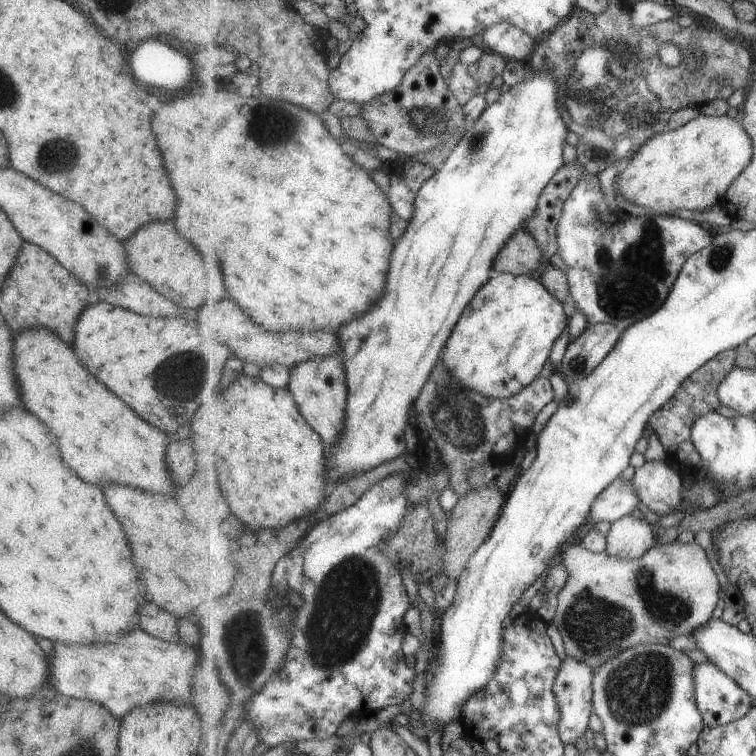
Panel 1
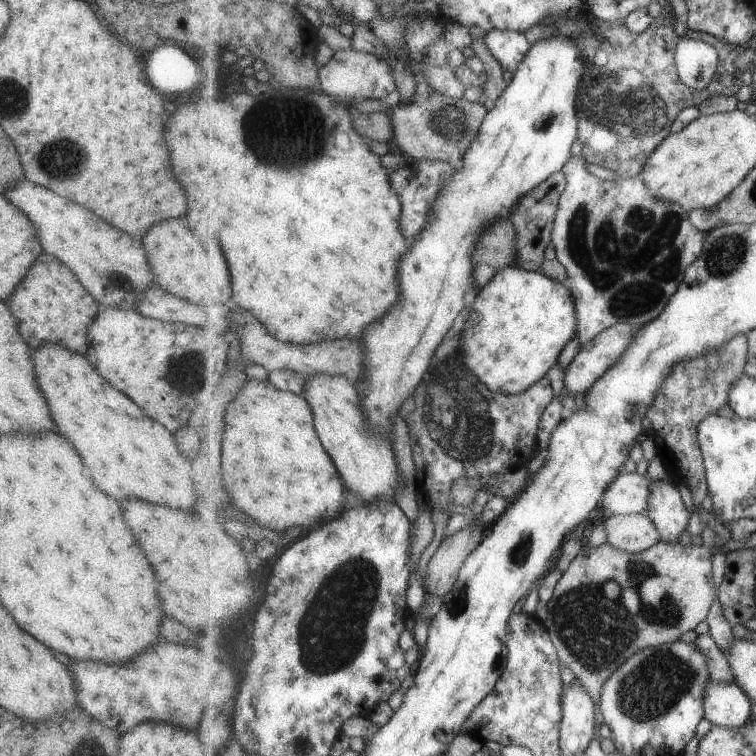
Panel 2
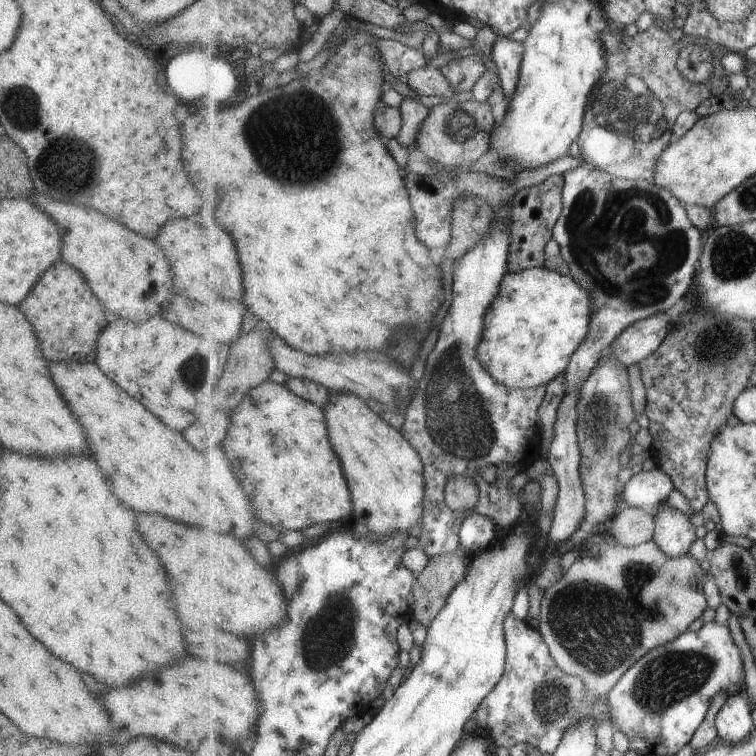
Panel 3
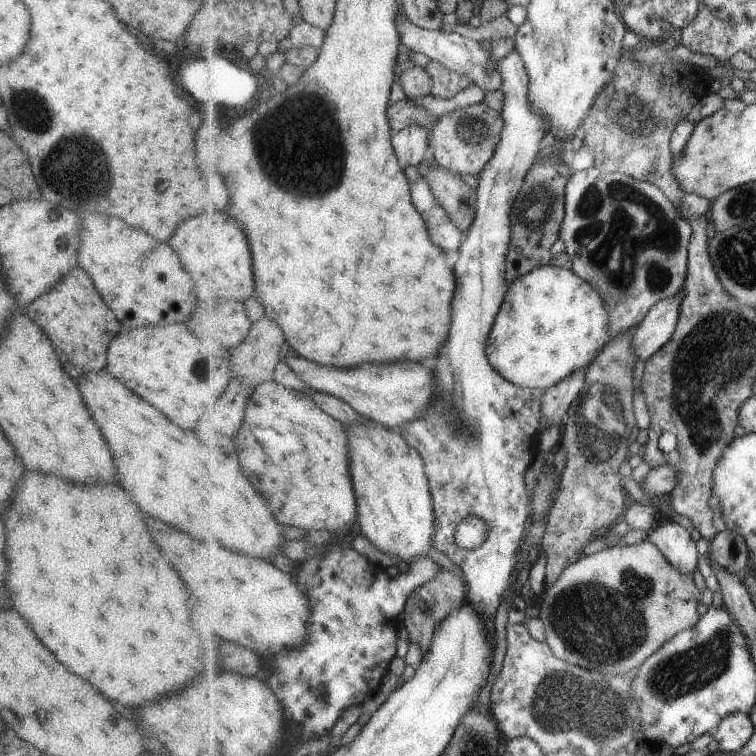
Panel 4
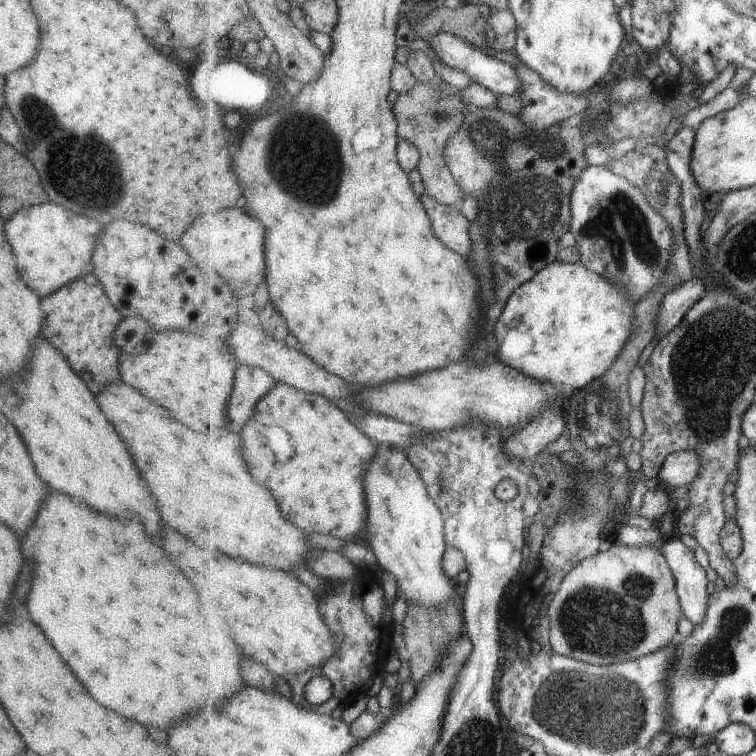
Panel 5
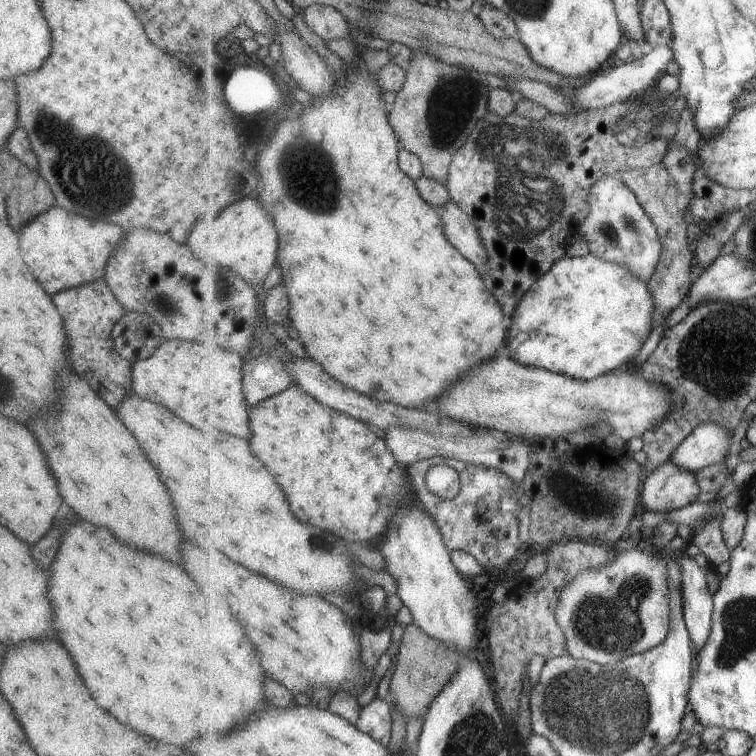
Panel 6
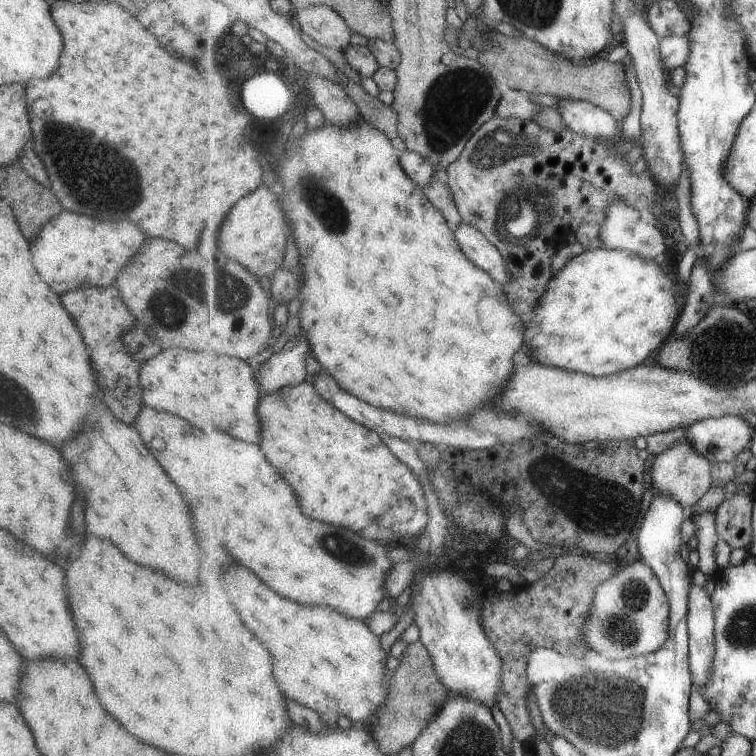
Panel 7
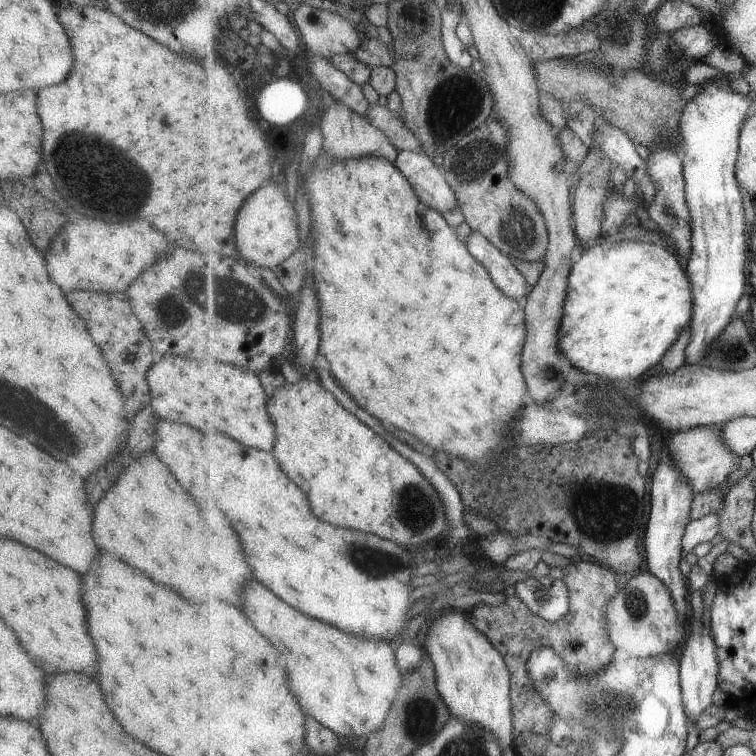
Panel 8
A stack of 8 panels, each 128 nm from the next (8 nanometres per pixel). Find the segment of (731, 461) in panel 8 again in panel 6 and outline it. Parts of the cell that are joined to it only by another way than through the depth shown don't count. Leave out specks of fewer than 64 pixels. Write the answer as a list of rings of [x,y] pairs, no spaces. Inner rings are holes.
[[[667,460],[644,482],[641,501],[650,512],[670,512],[697,500],[701,486],[693,472]]]

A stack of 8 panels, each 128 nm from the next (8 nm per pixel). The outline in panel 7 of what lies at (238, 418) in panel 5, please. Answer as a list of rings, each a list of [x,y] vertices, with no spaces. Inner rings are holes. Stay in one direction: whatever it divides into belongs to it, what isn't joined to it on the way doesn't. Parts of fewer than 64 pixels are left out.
[[[301,329],[286,342],[282,350],[271,355],[256,373],[263,394],[271,394],[287,386],[297,386],[311,379],[311,359],[313,356],[309,336]]]

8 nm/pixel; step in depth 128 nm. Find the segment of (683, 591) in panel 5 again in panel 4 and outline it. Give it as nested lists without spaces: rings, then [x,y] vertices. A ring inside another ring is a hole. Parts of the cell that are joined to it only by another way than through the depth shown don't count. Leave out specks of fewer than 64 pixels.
[[[664,518],[645,538],[658,546],[665,558],[681,570],[681,574],[693,574],[699,564],[699,553],[690,533],[690,529]]]

